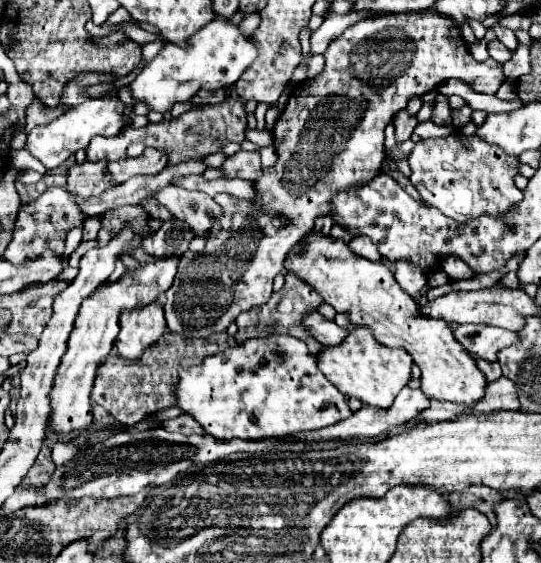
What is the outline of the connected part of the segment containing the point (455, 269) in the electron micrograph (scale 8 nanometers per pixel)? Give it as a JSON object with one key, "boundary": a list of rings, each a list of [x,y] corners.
{"boundary":[[[450,256],[450,260],[442,260],[442,270],[450,276],[452,282],[456,280],[468,280],[474,274],[470,272],[470,268],[466,264],[462,264],[460,260],[454,260],[454,256]]]}

